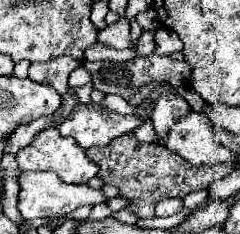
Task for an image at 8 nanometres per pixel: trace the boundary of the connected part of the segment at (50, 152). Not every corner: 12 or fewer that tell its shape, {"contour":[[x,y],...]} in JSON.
{"contour":[[36,134],[16,156],[20,170],[52,170],[66,184],[98,174],[74,138]]}

